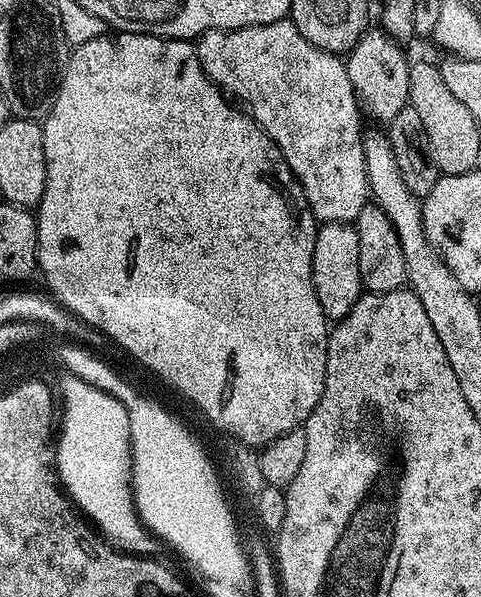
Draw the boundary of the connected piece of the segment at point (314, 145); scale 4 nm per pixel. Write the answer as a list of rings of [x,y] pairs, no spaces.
[[[289,20],[245,26],[239,30],[209,30],[197,39],[196,49],[202,71],[219,90],[240,104],[241,109],[278,145],[290,170],[297,176],[315,219],[319,223],[353,223],[368,205],[368,187],[362,147],[363,115],[352,80],[348,80],[345,61],[304,40]]]

